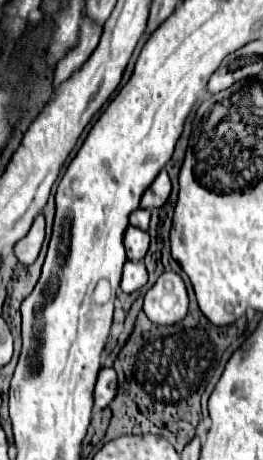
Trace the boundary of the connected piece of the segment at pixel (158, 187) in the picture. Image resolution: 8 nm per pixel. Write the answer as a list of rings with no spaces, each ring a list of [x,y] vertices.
[[[162,169],[158,173],[158,177],[154,179],[154,183],[150,185],[150,189],[146,189],[146,193],[142,195],[142,201],[140,201],[140,207],[142,209],[154,209],[154,207],[162,207],[166,203],[170,195],[170,179],[168,179],[168,173]]]

